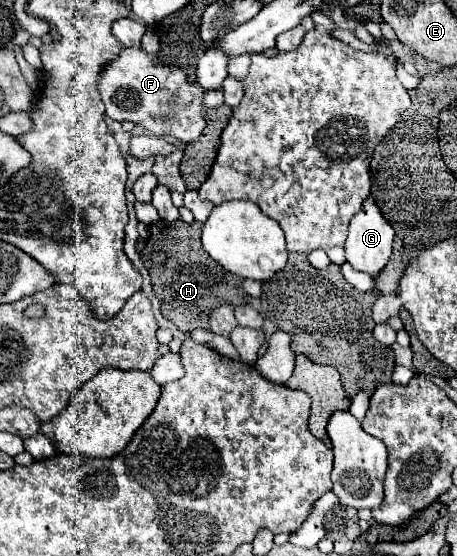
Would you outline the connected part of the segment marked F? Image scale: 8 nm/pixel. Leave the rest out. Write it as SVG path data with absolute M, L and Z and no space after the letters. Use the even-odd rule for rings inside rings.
M124 48L118 58L108 62L98 76L98 90L106 106L106 116L118 122L134 122L144 126L156 136L170 134L182 142L192 142L206 126L202 100L202 88L196 82L188 82L186 74L178 66L166 66L156 56L138 48Z

